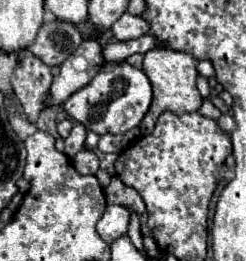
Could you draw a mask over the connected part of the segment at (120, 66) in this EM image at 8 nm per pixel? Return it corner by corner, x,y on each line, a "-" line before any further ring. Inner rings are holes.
106,62
92,82
74,92
66,102
64,110
76,122
82,122
96,134
124,134
136,128
152,102
152,86
146,74
128,62

